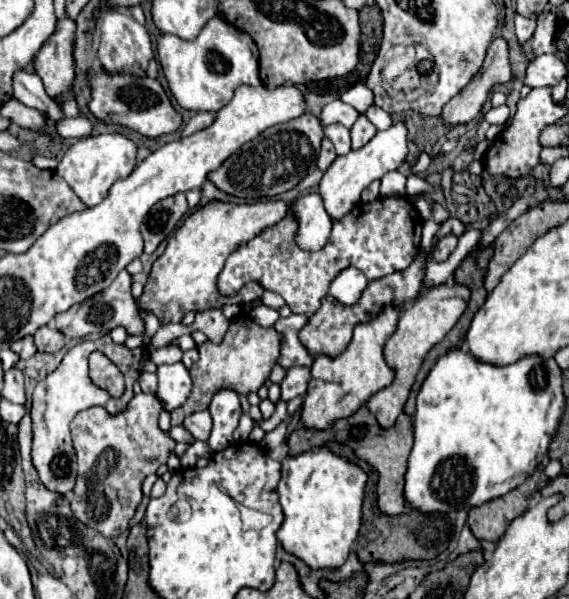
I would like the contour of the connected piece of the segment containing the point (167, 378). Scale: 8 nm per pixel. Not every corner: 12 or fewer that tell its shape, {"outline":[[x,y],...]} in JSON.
{"outline":[[182,362],[158,366],[158,398],[182,406],[192,380]]}

